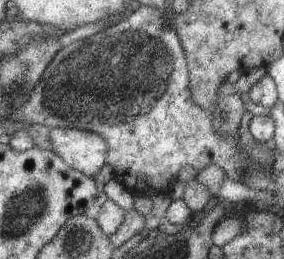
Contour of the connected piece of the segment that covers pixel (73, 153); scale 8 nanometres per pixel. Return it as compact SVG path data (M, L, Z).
M52 128L52 151L60 155L67 165L83 172L87 177L97 175L107 163L109 153L106 141L95 132L71 128Z

